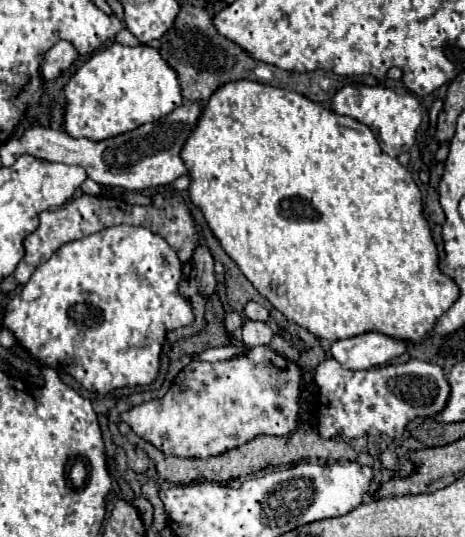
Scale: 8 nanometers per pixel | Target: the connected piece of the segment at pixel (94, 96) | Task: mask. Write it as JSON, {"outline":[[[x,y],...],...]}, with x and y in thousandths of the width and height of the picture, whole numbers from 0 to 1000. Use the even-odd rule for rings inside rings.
{"outline":[[[241,82],[219,97],[206,97],[138,160],[142,190],[138,190],[138,246],[155,257],[189,257],[198,264],[215,264],[267,246],[280,246],[314,227],[344,223],[361,216],[391,194],[387,156],[378,134],[348,112],[344,97],[323,86],[262,86]]]}

